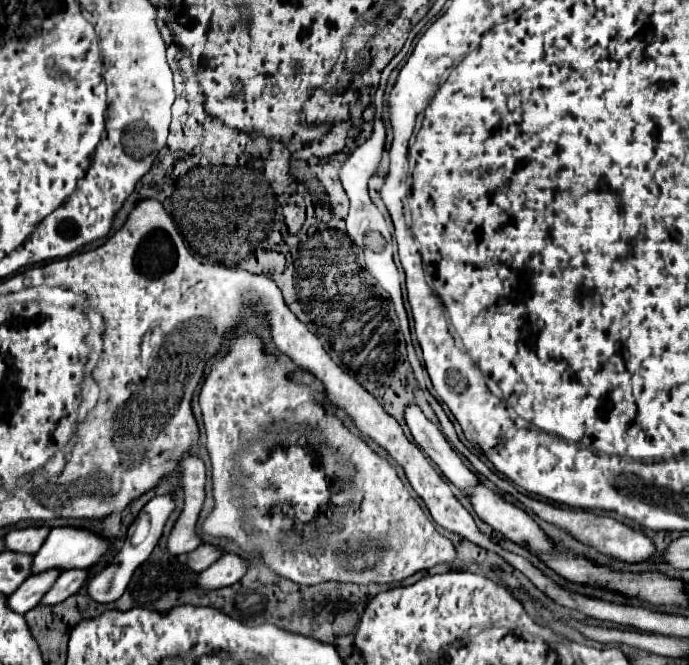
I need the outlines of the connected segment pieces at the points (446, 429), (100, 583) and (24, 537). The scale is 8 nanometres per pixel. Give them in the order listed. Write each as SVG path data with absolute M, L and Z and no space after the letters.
M427 388L422 390L424 396L426 396L426 400L428 400L428 404L430 404L432 410L436 412L436 416L438 416L438 420L440 420L440 426L442 426L442 432L444 432L444 436L448 438L448 442L450 442L460 454L464 454L464 456L470 460L470 464L472 464L480 474L484 474L490 482L494 482L494 484L498 486L500 492L506 492L506 494L514 496L518 502L522 502L528 510L532 510L532 512L534 512L536 516L540 516L542 520L546 520L546 522L550 522L550 524L556 524L556 526L564 528L564 530L570 532L576 540L580 540L580 542L584 542L584 544L588 544L588 546L594 546L594 548L596 548L598 552L602 552L602 554L608 554L608 556L614 556L614 558L626 560L626 562L644 562L644 560L648 560L650 556L656 554L654 542L652 542L644 532L634 530L634 528L630 528L630 526L626 526L626 524L622 524L622 522L618 522L618 520L614 520L614 518L610 518L610 516L596 516L594 512L586 512L586 510L574 510L574 508L564 508L564 506L552 506L552 504L546 504L546 502L540 502L540 500L534 500L534 498L530 498L530 496L520 494L520 492L514 488L514 484L510 484L508 480L502 480L498 474L494 474L482 460L478 460L478 458L458 440L456 430L454 430L452 422L448 420L448 416L444 414L442 406L436 402L436 398L430 394Z
M156 496L142 508L138 518L128 528L128 536L126 536L124 546L118 550L118 554L112 558L112 562L108 566L104 566L100 572L90 576L90 580L88 580L88 594L90 594L90 598L94 602L110 604L110 602L116 602L124 594L124 590L126 590L134 570L152 554L152 550L154 550L154 546L156 546L156 542L158 542L158 538L162 534L164 522L168 520L172 510L174 510L174 498L172 496Z
M28 526L22 530L10 530L4 538L6 538L6 548L8 552L22 552L22 554L34 554L38 552L38 548L44 544L48 536L48 528L40 526Z

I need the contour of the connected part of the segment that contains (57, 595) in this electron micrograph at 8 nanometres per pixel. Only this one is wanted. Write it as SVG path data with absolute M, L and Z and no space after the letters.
M68 570L62 572L62 576L58 576L56 584L42 596L40 604L42 606L54 606L64 602L68 596L76 594L80 590L80 586L84 584L84 580L88 578L88 570Z

